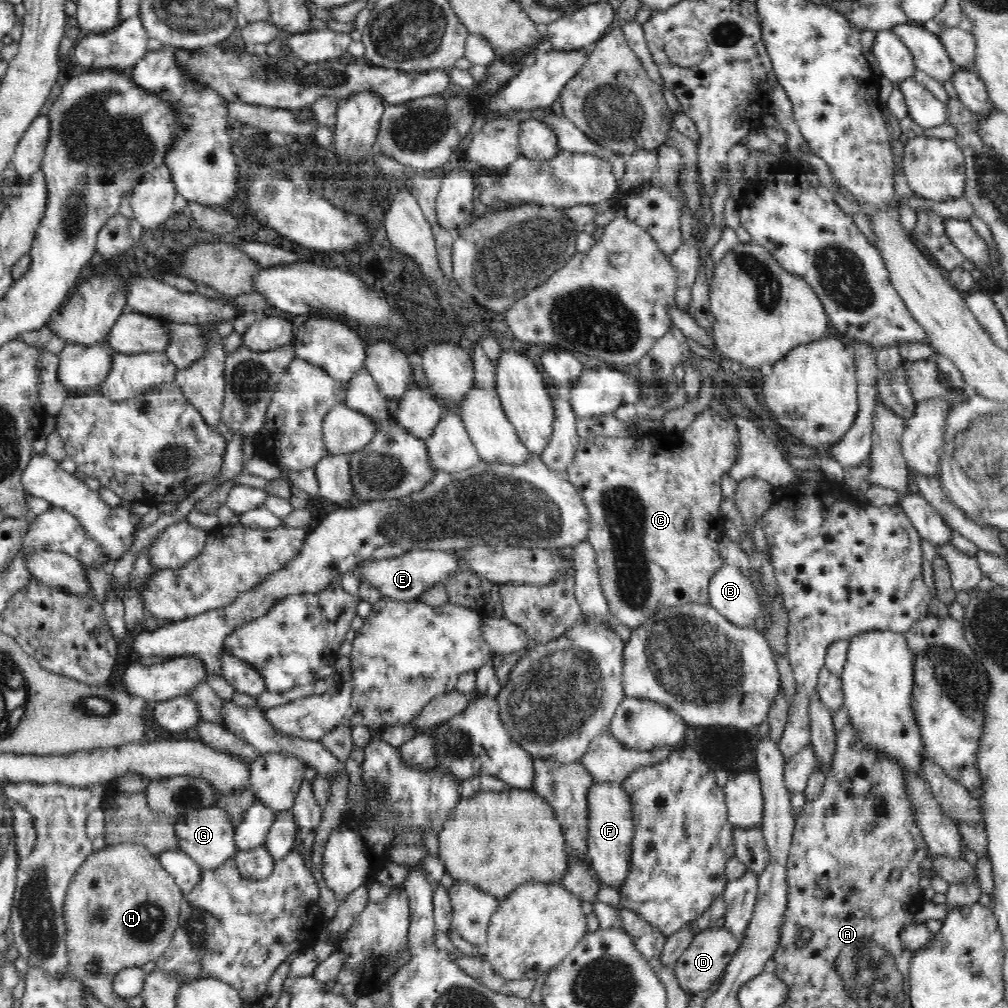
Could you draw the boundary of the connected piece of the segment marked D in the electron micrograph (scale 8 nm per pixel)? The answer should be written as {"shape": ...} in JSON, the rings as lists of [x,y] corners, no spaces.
{"shape":[[[709,925],[697,933],[690,946],[681,954],[674,966],[674,978],[684,991],[695,995],[708,990],[725,973],[727,964],[732,960],[739,946],[738,939],[722,925]]]}

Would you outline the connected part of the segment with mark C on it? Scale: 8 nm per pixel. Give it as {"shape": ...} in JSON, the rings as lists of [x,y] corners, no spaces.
{"shape":[[[710,407],[705,408],[697,414],[692,424],[685,428],[678,442],[673,445],[664,446],[663,450],[652,450],[652,444],[646,438],[636,437],[590,437],[579,439],[578,450],[575,451],[574,460],[566,468],[566,478],[578,493],[582,493],[582,502],[586,509],[590,511],[591,530],[588,534],[588,542],[592,545],[596,553],[596,567],[600,579],[602,593],[608,602],[610,612],[618,622],[628,626],[633,631],[642,626],[643,623],[663,607],[678,606],[689,603],[701,603],[709,605],[709,585],[710,578],[725,565],[719,552],[720,542],[723,540],[723,528],[725,517],[720,512],[720,502],[722,502],[722,488],[720,482],[724,474],[729,474],[731,466],[738,460],[736,454],[740,449],[739,435],[737,426],[729,418],[718,415]]]}

